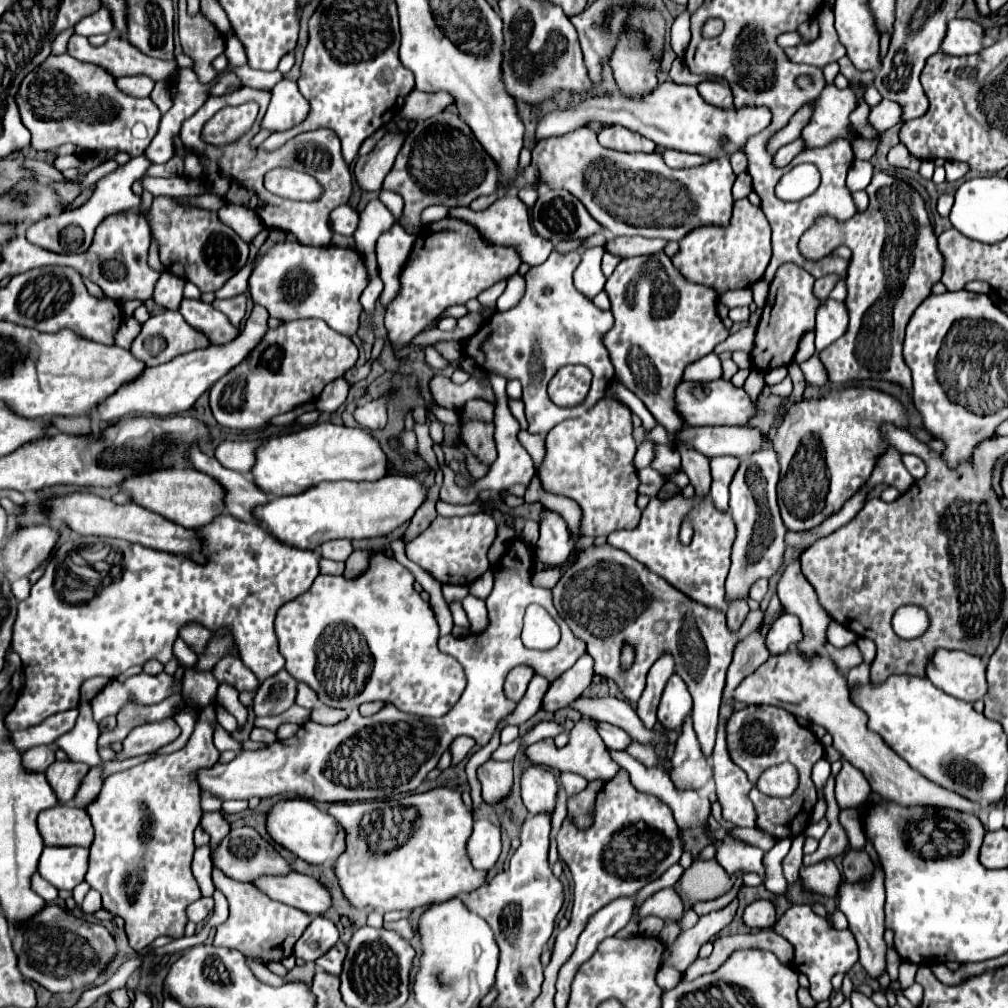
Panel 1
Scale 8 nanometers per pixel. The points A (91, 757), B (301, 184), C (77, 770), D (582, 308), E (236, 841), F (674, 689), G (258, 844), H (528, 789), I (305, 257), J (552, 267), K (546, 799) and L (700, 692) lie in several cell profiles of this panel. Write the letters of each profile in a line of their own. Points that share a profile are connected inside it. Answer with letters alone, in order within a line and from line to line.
A
B
C
D J
E G
F
H K
I
L

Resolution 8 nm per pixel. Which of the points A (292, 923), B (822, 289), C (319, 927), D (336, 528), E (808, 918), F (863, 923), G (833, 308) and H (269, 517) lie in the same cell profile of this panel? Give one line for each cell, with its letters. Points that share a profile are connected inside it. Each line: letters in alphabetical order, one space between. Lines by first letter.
A
B
C
D H
E
F
G

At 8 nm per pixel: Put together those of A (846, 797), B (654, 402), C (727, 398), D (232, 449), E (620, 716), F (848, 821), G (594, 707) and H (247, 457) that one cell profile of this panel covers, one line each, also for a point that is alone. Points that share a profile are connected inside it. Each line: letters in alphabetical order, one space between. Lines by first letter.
A
B
C
D H
E G
F

